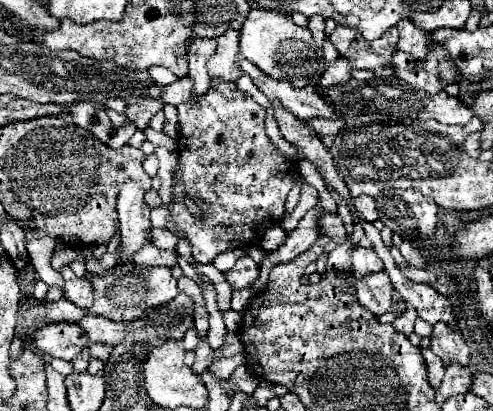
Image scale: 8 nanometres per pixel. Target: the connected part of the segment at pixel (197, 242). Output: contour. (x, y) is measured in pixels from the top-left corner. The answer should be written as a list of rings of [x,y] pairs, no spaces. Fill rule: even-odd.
[[[220,82],[216,90],[208,90],[198,98],[178,104],[178,156],[180,168],[174,176],[174,202],[172,202],[172,228],[182,232],[190,244],[196,262],[212,264],[212,260],[234,248],[252,248],[262,242],[268,228],[280,226],[286,216],[286,196],[292,190],[298,164],[288,160],[266,136],[264,114],[266,110],[256,104],[246,92],[238,90],[234,82]],[[184,198],[192,198],[202,210],[202,218],[190,214]]]

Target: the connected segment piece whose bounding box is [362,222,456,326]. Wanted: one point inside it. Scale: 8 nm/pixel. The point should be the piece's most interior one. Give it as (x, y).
(432, 307)

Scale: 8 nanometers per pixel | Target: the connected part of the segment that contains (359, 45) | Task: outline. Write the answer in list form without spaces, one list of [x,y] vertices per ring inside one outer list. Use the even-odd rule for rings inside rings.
[[[336,26],[336,30],[328,36],[330,42],[336,46],[340,56],[346,56],[352,68],[370,70],[378,78],[388,78],[394,74],[392,70],[392,52],[396,50],[398,30],[388,30],[382,38],[372,42],[364,40],[358,30]]]

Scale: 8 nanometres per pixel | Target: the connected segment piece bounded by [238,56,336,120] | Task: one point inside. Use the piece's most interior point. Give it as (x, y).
(303, 102)

